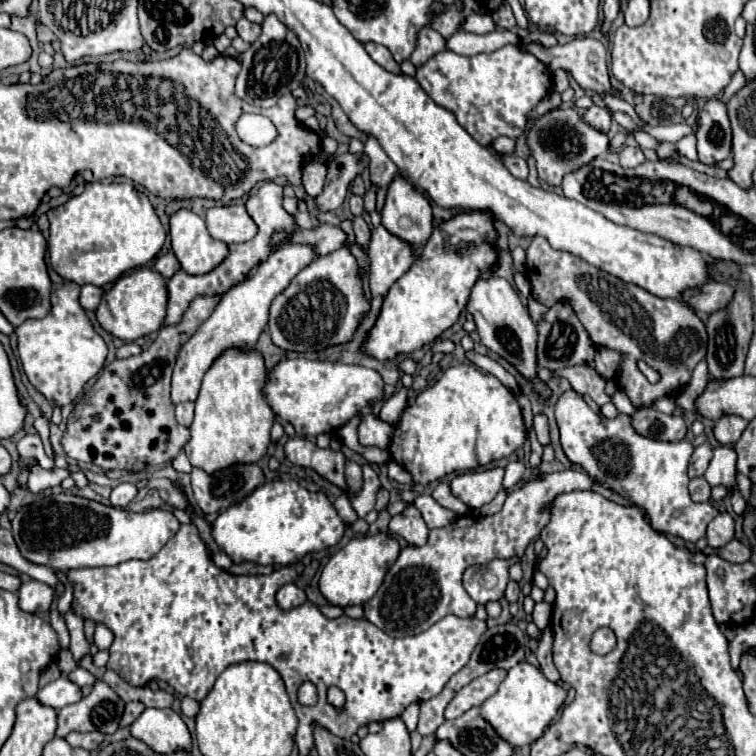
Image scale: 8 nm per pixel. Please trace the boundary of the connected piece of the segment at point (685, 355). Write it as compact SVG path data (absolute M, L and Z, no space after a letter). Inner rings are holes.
M533 238L527 248L527 278L531 282L531 298L535 298L537 302L541 302L545 306L553 306L555 302L567 300L573 306L581 324L585 326L587 334L591 336L593 344L597 348L611 348L623 356L617 384L629 396L629 400L635 408L651 408L659 398L671 396L679 388L685 388L691 380L695 366L705 358L705 348L707 348L705 324L697 318L697 314L691 308L687 308L679 300L661 300L635 284L627 284L627 282L591 266L591 264L587 264L579 256L573 256L573 254L561 252L561 250L553 250L545 238ZM639 360L647 362L653 370L657 370L661 374L659 382L651 384L645 376L641 376L641 370L637 366Z

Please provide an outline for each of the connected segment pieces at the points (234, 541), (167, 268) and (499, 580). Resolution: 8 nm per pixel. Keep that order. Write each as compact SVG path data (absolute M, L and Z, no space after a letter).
M273 480L255 488L243 502L227 508L213 522L213 538L233 562L293 564L307 552L335 546L345 524L329 498L321 492L307 492L295 480Z
M169 252L169 254L165 254L165 256L159 256L159 258L155 260L155 272L159 272L165 280L169 280L179 268L181 268L181 264L177 262L177 258L175 258L173 252Z
M493 560L485 566L471 566L463 574L463 586L477 604L501 600L509 582L511 560Z

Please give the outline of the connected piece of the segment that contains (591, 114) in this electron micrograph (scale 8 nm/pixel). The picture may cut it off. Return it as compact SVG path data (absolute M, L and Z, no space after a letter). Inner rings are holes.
M591 106L591 108L587 108L583 118L589 120L589 124L593 124L593 128L601 128L603 132L609 132L609 126L611 126L609 110L599 108L599 106Z

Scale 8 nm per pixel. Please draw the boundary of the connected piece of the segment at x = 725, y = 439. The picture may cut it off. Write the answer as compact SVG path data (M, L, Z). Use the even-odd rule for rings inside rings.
M729 414L729 416L721 416L719 420L715 420L715 426L713 426L713 434L715 438L721 442L721 444L735 444L741 436L741 432L747 428L747 420L741 418L741 416L735 416L735 414Z

